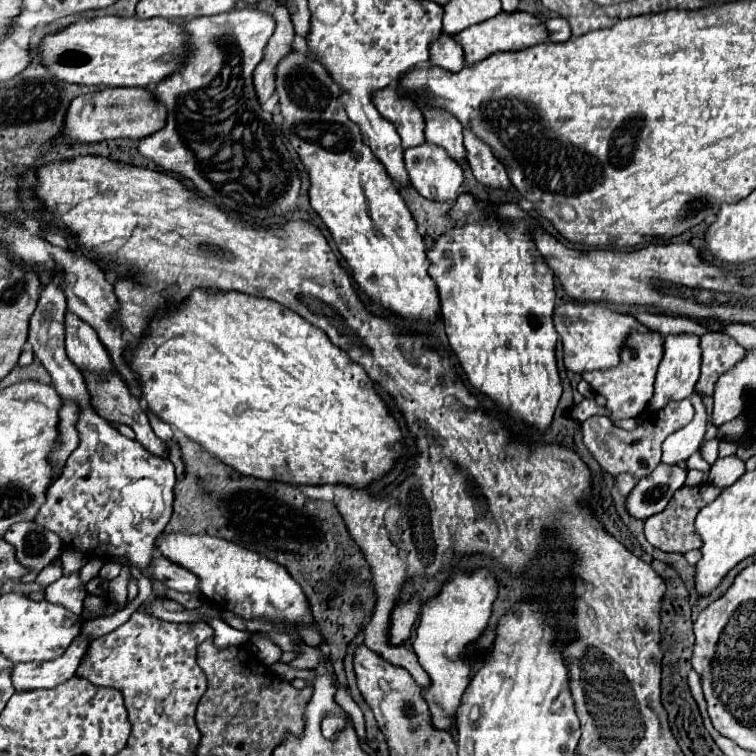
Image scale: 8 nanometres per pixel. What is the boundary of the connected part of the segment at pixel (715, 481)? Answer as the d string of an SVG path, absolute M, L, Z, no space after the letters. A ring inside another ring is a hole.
M728 456L728 458L718 458L714 462L714 468L710 470L710 484L718 488L728 488L732 486L742 474L746 472L744 462L738 456Z

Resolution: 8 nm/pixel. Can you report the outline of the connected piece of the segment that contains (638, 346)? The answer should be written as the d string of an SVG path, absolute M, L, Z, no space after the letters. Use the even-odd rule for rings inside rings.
M632 334L630 342L626 342L626 350L622 352L622 366L610 368L610 370L594 370L590 374L584 374L582 378L596 390L596 394L602 394L606 398L606 408L610 410L610 420L626 420L636 418L644 412L652 398L652 386L656 368L662 358L662 334Z

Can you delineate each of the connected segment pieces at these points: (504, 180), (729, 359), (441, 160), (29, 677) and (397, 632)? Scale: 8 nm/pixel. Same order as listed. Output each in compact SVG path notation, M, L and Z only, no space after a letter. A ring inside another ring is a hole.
M468 126L464 128L464 142L466 142L466 150L468 150L468 164L474 172L474 178L490 188L508 190L512 186L512 182L506 176L504 164L492 154L490 146L486 146L482 140L478 140L478 138L474 138L474 134L470 134Z
M718 332L704 334L700 338L700 348L702 348L702 374L696 384L696 392L700 396L714 396L714 386L718 378L732 366L736 366L746 356L746 350L732 338Z
M422 144L416 148L408 148L404 150L404 162L406 162L406 172L410 176L412 186L426 198L430 200L454 200L458 196L458 188L464 180L462 176L462 166L454 160L450 160L450 156L446 154L446 150L442 150L440 146L434 144Z
M80 636L68 646L66 654L62 654L62 658L56 658L54 662L16 664L12 668L12 684L16 692L56 688L58 684L70 680L76 674L76 668L80 664L80 658L88 650L88 644L90 640Z
M414 598L406 604L398 602L398 606L392 612L392 620L390 620L390 642L392 644L402 644L410 636L412 624L418 614L418 606L420 606L420 598Z

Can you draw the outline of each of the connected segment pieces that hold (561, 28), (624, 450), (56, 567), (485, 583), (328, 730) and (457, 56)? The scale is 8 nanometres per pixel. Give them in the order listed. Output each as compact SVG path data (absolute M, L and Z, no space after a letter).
M550 18L548 22L544 22L546 24L546 30L548 30L548 40L550 42L566 42L566 40L570 40L570 26L568 26L568 22L564 20L564 18Z
M680 400L680 402L670 402L662 410L654 412L650 418L646 418L636 430L626 432L618 426L614 426L606 416L590 416L582 424L582 434L584 434L584 444L594 456L594 460L610 474L618 476L622 472L632 474L636 480L644 478L650 474L658 464L660 464L660 446L666 440L668 434L684 428L694 416L694 408L690 400Z
M54 562L54 564L46 566L44 570L40 570L40 574L36 576L36 582L46 588L48 584L56 582L60 576L62 576L62 566L60 566L60 562Z
M488 572L456 574L422 610L422 620L414 640L414 652L420 666L428 672L432 680L430 688L424 690L424 698L428 700L432 722L440 730L448 730L454 722L454 712L460 706L460 698L468 686L470 674L470 668L462 658L464 648L468 642L476 640L486 628L496 592L496 580Z
M328 716L328 718L324 718L324 722L322 722L322 734L324 734L326 738L332 738L338 730L342 730L342 724L344 724L344 720L340 720L340 718L336 718L336 716Z
M442 34L432 46L430 46L430 64L442 66L446 70L458 72L464 66L464 54L462 48L456 44L454 38L448 34Z

